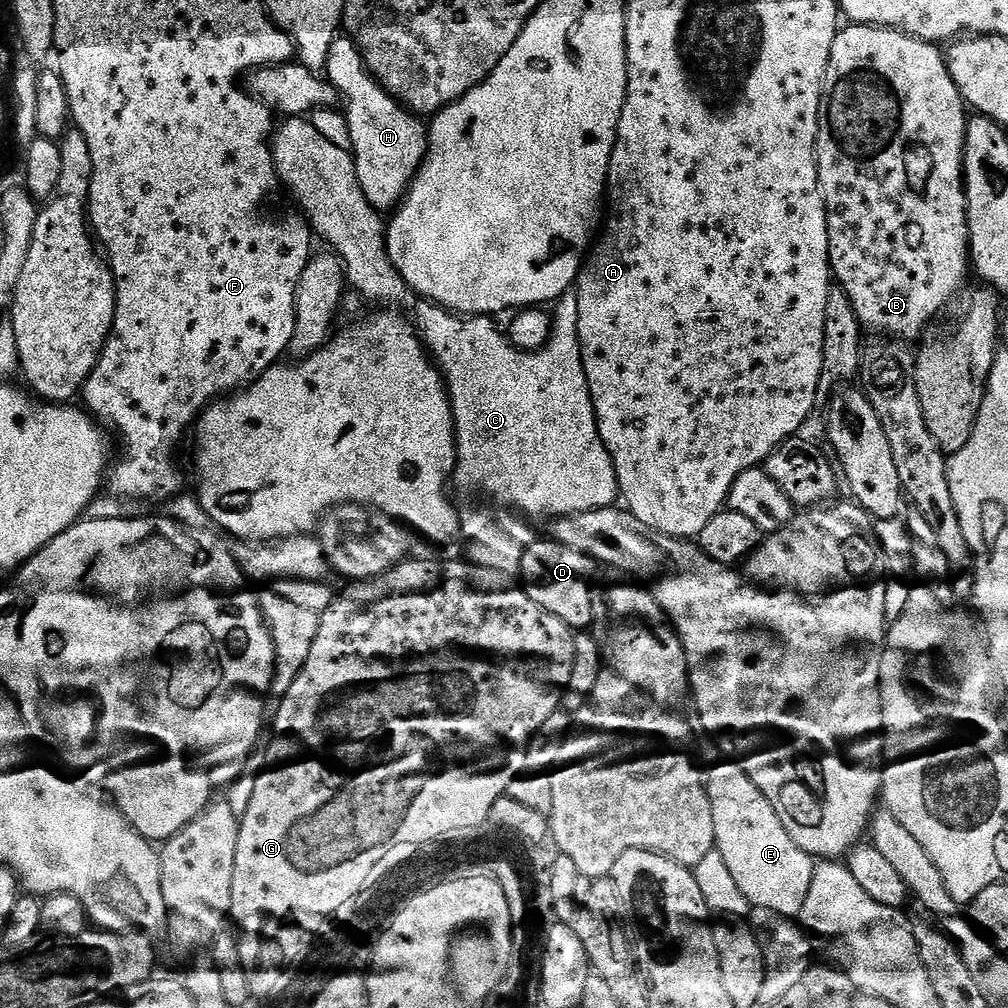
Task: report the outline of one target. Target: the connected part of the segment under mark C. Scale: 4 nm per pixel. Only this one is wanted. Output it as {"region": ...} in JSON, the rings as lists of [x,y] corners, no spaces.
{"region":[[[288,118],[283,121],[284,125],[275,129],[274,135],[270,141],[272,149],[272,161],[276,167],[276,175],[279,183],[284,184],[290,191],[296,195],[298,203],[304,207],[303,215],[310,221],[310,227],[317,237],[325,236],[328,239],[327,247],[335,255],[339,256],[344,263],[344,279],[347,287],[352,288],[365,301],[382,300],[383,305],[395,306],[410,321],[413,328],[416,329],[416,335],[424,342],[435,365],[440,369],[440,375],[443,376],[445,384],[448,386],[448,401],[452,404],[452,417],[456,423],[456,470],[454,473],[455,483],[460,483],[462,487],[469,488],[472,492],[481,492],[484,496],[493,496],[500,504],[509,504],[512,508],[521,508],[524,512],[529,512],[532,516],[548,516],[555,518],[558,516],[573,516],[586,510],[595,508],[610,508],[617,503],[620,487],[618,478],[614,470],[614,462],[598,434],[598,422],[594,414],[594,402],[588,389],[588,379],[586,370],[582,366],[582,349],[580,349],[580,339],[578,338],[578,298],[575,291],[569,290],[555,301],[554,315],[552,316],[552,334],[548,337],[548,343],[543,348],[535,350],[525,350],[517,348],[507,335],[504,336],[496,329],[496,320],[491,316],[461,316],[455,312],[449,312],[442,305],[434,303],[433,300],[425,300],[416,295],[414,289],[407,284],[398,274],[398,270],[388,261],[388,233],[386,231],[386,220],[374,206],[367,201],[362,192],[362,186],[358,182],[358,173],[355,170],[355,158],[351,151],[342,146],[333,146],[323,134],[318,134],[314,130],[311,119],[308,118]]]}

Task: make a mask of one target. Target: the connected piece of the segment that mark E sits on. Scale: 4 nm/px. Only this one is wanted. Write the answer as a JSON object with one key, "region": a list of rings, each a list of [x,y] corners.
{"region":[[[738,762],[724,763],[728,764],[716,764],[706,772],[710,810],[714,810],[715,849],[722,854],[735,885],[749,899],[752,908],[774,910],[789,918],[799,917],[806,894],[810,894],[817,861],[786,834],[782,818],[778,818],[762,790],[750,782],[746,770]]]}

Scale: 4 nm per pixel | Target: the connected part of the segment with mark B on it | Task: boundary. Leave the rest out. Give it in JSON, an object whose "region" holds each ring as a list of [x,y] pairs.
{"region":[[[872,24],[841,27],[832,43],[820,99],[816,165],[820,175],[820,193],[824,195],[828,215],[828,262],[832,265],[835,283],[849,298],[864,330],[876,332],[872,334],[879,334],[884,338],[899,338],[905,342],[916,339],[919,341],[929,331],[930,325],[937,319],[935,316],[956,295],[961,295],[960,287],[963,286],[968,272],[970,276],[968,199],[964,193],[964,135],[970,116],[958,86],[954,86],[954,78],[950,78],[945,53],[939,52],[940,50],[935,44],[927,44],[893,28],[876,28]]]}

